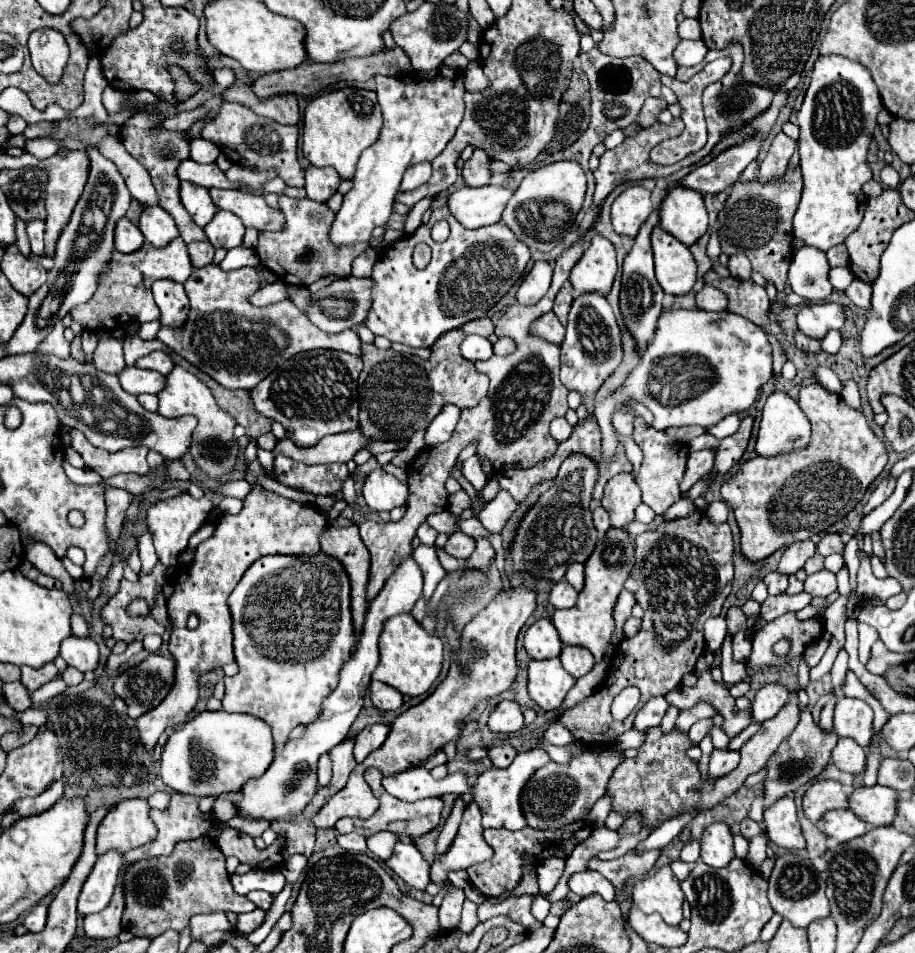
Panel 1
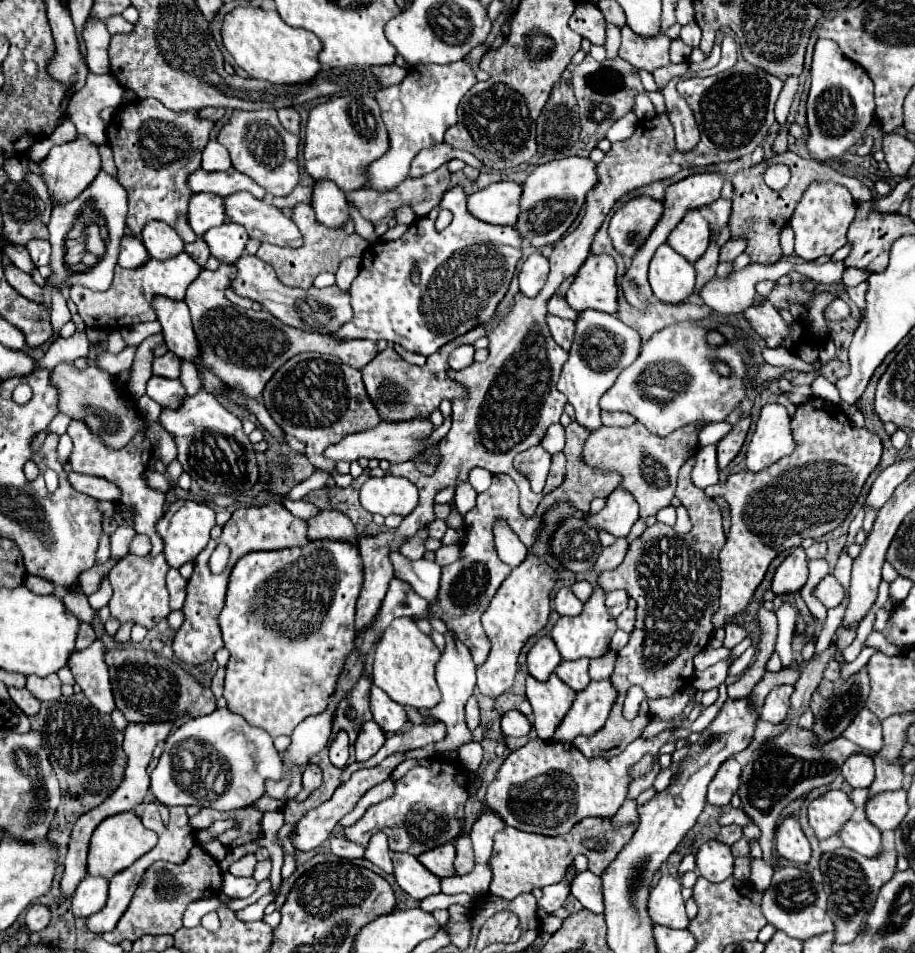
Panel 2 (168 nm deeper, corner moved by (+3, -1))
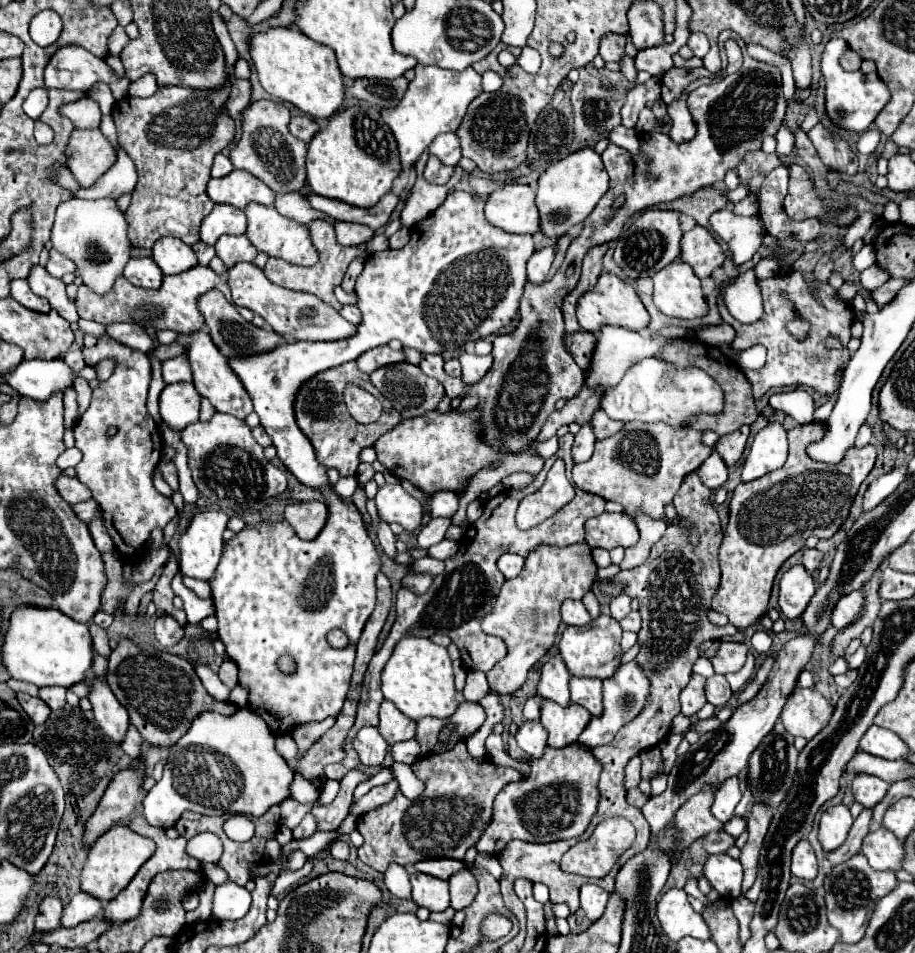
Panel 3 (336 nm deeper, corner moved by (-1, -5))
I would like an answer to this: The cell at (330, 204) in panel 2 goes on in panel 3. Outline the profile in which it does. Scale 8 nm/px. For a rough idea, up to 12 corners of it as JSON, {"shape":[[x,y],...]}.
{"shape":[[334,222],[342,246],[360,246],[374,236],[362,224]]}

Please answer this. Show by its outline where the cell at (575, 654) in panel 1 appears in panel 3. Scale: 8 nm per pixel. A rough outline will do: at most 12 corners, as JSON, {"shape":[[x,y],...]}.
{"shape":[[572,678],[572,702],[602,716],[602,682]]}

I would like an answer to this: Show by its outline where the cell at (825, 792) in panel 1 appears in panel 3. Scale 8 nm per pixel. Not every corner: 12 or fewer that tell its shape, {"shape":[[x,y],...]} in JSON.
{"shape":[[848,806],[828,808],[818,840],[826,852],[842,846],[854,818]]}

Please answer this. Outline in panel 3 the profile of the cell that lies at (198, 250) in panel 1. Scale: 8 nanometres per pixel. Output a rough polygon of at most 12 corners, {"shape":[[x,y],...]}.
{"shape":[[196,242],[192,250],[196,252],[200,266],[216,256],[212,246]]}

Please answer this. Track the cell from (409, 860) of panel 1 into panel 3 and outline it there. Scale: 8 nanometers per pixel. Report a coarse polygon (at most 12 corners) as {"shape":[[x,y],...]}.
{"shape":[[410,874],[412,900],[430,912],[450,906],[448,882]]}

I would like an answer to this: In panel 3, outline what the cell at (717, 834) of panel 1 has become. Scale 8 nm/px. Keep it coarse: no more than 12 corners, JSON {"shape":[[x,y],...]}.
{"shape":[[708,856],[704,876],[726,900],[740,896],[742,864]]}

